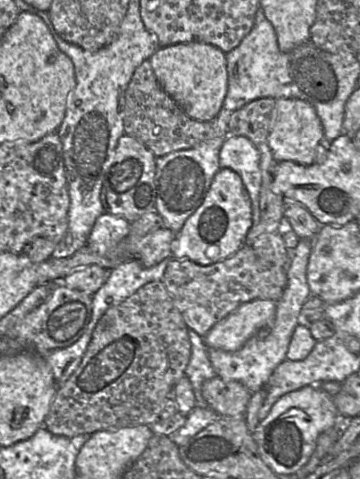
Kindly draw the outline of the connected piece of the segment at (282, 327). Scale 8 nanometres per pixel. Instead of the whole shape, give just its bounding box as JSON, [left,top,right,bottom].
[208,239,312,394]

